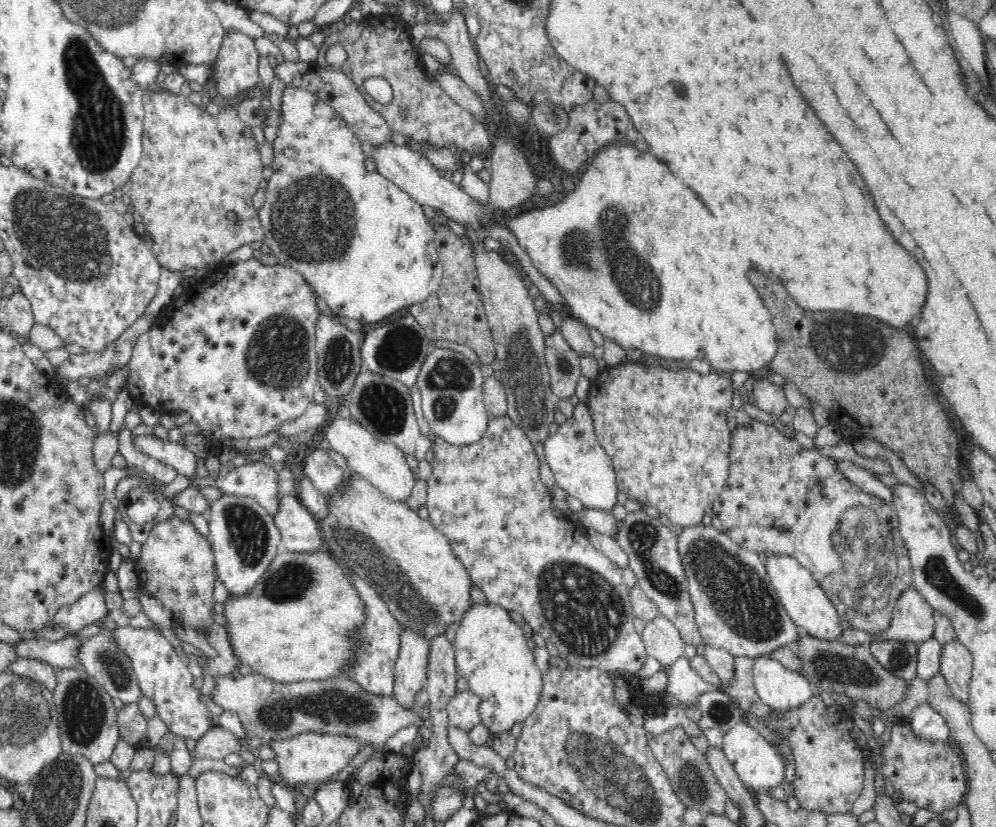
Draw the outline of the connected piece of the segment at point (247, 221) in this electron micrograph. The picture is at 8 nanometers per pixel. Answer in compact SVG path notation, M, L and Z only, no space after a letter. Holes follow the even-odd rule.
M146 91L144 93L144 111L145 111L145 128L143 129L143 137L141 140L141 159L137 164L137 167L133 170L127 183L124 183L122 187L123 193L128 195L131 200L130 209L138 212L142 216L142 223L144 223L145 233L150 246L150 252L156 261L160 264L160 267L165 268L170 272L180 272L185 269L195 268L199 270L210 270L211 266L215 263L222 264L225 262L226 257L239 246L250 245L251 243L258 241L263 242L265 240L264 230L261 226L259 219L259 212L254 209L252 205L252 196L254 196L256 190L258 190L258 184L262 180L262 171L265 166L260 159L260 145L254 140L251 128L245 125L240 119L237 109L224 108L220 110L216 116L208 116L208 112L205 106L194 105L189 98L180 95L179 93L171 93L170 91L153 92ZM228 212L234 212L236 214L238 222L232 222L226 214Z

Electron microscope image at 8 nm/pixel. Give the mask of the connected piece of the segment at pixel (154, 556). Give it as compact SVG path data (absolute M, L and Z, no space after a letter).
M174 515L154 525L148 540L141 544L140 558L134 563L141 576L141 586L172 612L177 624L203 632L209 623L217 621L212 616L212 608L217 607L213 550L210 541L196 530L190 520Z

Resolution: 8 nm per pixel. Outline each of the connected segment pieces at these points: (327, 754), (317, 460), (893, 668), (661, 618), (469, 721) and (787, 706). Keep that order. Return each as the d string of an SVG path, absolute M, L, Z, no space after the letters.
M321 733L298 734L288 740L274 740L268 744L280 767L276 778L288 787L328 782L350 764L350 760L360 752L362 746L351 737Z
M319 447L305 456L302 472L321 493L332 491L340 486L341 479L346 473L330 459L328 453Z
M874 640L868 648L886 670L902 678L917 677L917 644L908 641Z
M662 614L647 621L640 635L647 654L656 658L664 667L684 656L685 644L679 630Z
M470 689L456 693L447 705L449 725L466 732L475 729L481 723L480 697Z
M768 656L754 659L753 681L762 703L774 711L796 710L816 695L814 685L802 672L788 670Z

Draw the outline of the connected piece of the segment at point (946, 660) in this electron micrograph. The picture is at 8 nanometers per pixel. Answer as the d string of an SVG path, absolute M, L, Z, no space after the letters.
M957 638L943 645L939 672L945 678L954 698L962 703L969 699L969 684L973 669L973 656Z

